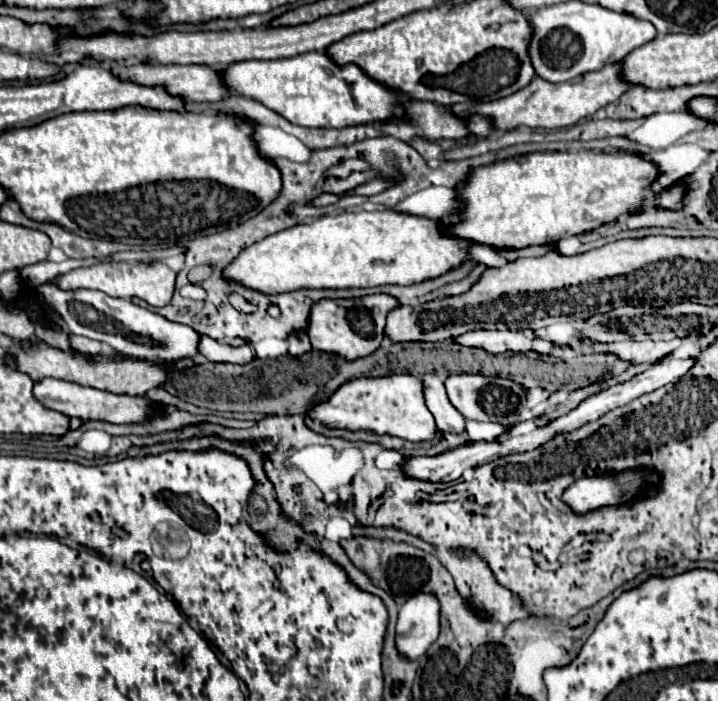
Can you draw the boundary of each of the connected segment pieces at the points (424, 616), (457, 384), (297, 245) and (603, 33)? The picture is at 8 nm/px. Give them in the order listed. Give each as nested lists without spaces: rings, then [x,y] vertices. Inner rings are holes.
[[[417,593],[399,607],[397,651],[415,661],[439,635],[439,601],[429,593]]]
[[[451,375],[445,381],[447,395],[455,409],[471,421],[491,421],[491,423],[509,423],[509,417],[517,413],[523,387],[511,379],[503,377],[485,377],[485,375]]]
[[[375,209],[375,211],[341,211],[337,217],[325,215],[313,219],[305,225],[295,225],[291,229],[279,231],[265,237],[259,243],[245,247],[225,269],[223,279],[243,285],[247,289],[277,295],[297,289],[357,289],[357,287],[377,287],[377,285],[413,285],[447,273],[453,267],[459,267],[465,257],[465,247],[469,241],[443,235],[443,225],[433,219],[413,217],[397,213],[393,209]]]
[[[567,1],[535,9],[529,13],[529,21],[535,29],[529,47],[535,73],[553,83],[569,81],[571,77],[619,63],[627,51],[649,43],[657,35],[657,29],[651,21],[635,19],[633,15],[623,15],[585,1]]]

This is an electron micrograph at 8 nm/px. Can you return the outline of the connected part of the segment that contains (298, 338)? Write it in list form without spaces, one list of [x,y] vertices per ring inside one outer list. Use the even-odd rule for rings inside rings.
[[[295,333],[295,335],[289,337],[289,353],[291,353],[293,357],[305,355],[305,353],[309,353],[309,351],[311,351],[311,343],[309,343],[309,339],[307,339],[305,335]]]

